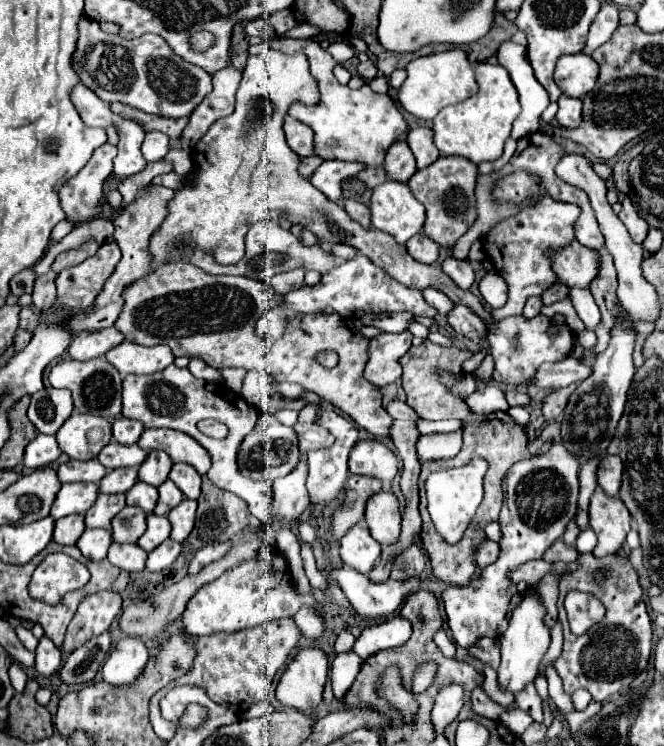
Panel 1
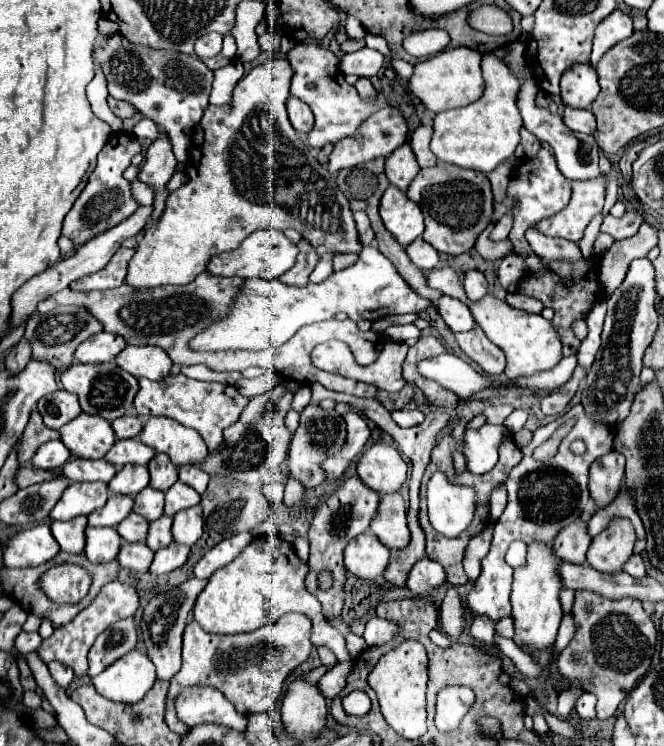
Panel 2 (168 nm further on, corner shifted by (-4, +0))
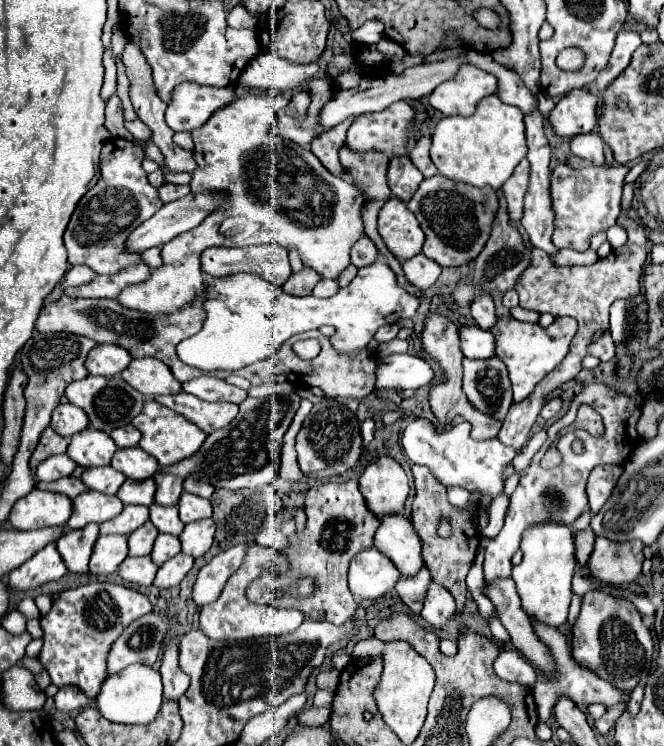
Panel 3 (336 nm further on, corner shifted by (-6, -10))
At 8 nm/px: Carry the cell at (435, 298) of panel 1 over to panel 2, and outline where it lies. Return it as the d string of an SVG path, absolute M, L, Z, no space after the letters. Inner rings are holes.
M444 296L438 302L438 310L440 310L442 320L446 322L446 326L452 332L470 332L478 326L472 312L470 312L470 308L464 302L460 302L452 296Z

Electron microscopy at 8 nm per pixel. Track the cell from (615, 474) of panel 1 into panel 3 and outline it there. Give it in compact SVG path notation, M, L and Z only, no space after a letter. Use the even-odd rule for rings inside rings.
M596 466L590 472L586 494L590 500L592 514L596 514L606 504L606 500L610 498L612 490L618 482L618 476L622 476L622 472L624 472L622 466Z

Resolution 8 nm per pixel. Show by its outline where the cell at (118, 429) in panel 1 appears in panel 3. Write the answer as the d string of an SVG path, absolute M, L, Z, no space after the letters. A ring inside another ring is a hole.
M126 424L124 428L116 428L112 430L112 440L116 442L118 448L130 448L130 446L138 446L140 442L140 430L136 430L132 424Z

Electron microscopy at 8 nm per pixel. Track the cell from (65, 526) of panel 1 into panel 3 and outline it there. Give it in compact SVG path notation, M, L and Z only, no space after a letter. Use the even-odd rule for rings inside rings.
M88 524L86 528L66 532L56 542L60 556L72 574L88 572L88 560L96 538L98 538L98 524Z

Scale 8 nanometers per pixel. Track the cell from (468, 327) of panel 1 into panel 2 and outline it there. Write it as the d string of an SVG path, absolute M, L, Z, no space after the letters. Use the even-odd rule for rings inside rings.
M482 328L472 330L472 332L462 332L462 334L454 334L460 350L474 360L486 374L490 376L500 376L504 372L504 354L502 350L492 344L486 334L482 332Z

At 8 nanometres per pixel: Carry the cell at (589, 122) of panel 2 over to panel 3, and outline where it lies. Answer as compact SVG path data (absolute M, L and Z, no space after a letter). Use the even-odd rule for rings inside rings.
M594 130L594 132L588 132L588 134L578 134L570 140L570 150L574 156L578 158L584 158L592 164L602 164L604 162L604 142L600 138L600 134Z

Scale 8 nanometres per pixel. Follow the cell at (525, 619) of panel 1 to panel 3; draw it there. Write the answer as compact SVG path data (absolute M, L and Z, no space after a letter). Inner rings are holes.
M538 524L532 526L520 546L524 560L520 566L512 568L512 578L516 582L516 592L522 600L522 608L532 620L540 620L552 628L562 628L568 618L568 606L572 598L572 576L576 570L574 540L572 530L562 524Z

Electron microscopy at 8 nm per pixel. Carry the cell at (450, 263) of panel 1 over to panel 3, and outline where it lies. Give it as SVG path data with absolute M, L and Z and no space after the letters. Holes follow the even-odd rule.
M480 294L480 296L472 302L470 310L472 310L474 322L476 322L480 328L490 330L490 328L494 326L494 322L496 322L496 312L494 312L494 302L492 302L492 296L490 296L490 294Z

